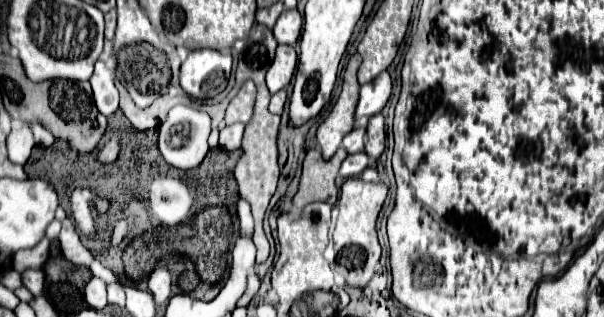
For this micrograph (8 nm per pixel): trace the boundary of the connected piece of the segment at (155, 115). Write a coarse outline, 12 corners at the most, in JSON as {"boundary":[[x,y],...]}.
{"boundary":[[120,88],[120,110],[136,130],[158,128],[172,98],[158,98],[148,110],[136,108],[128,90]]}

